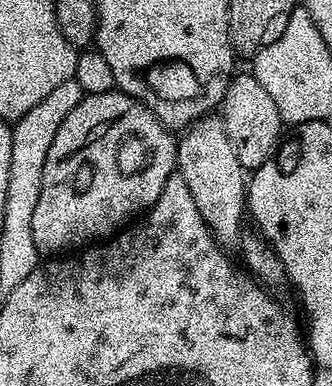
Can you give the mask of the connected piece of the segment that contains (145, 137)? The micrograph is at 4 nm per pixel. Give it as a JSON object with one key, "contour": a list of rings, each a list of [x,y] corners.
{"contour":[[[119,90],[93,96],[85,95],[84,99],[78,102],[78,106],[74,106],[74,110],[70,110],[70,114],[66,114],[66,122],[62,122],[62,126],[58,126],[58,134],[54,134],[54,142],[50,142],[50,154],[46,154],[46,166],[42,170],[42,194],[38,194],[38,206],[34,206],[34,222],[32,223],[34,246],[40,252],[41,257],[56,258],[61,254],[83,249],[93,242],[103,241],[121,231],[129,221],[151,208],[153,202],[158,198],[158,194],[162,194],[162,186],[166,186],[166,182],[177,171],[177,143],[177,137],[164,127],[163,122],[141,100],[127,96],[125,92]]]}

